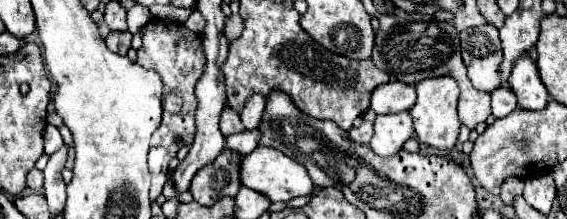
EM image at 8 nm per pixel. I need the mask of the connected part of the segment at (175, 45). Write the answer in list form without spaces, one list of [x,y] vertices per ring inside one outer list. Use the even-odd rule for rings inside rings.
[[[150,19],[142,27],[142,47],[138,51],[138,65],[154,69],[160,73],[164,83],[162,93],[162,125],[152,135],[150,153],[148,153],[148,165],[152,173],[152,189],[150,195],[154,199],[162,193],[162,187],[166,183],[166,173],[170,161],[176,157],[178,149],[182,145],[190,145],[194,139],[194,109],[196,109],[196,97],[194,97],[194,85],[204,69],[204,53],[202,53],[202,37],[198,33],[192,33],[184,29],[184,25],[174,21],[160,21]]]

